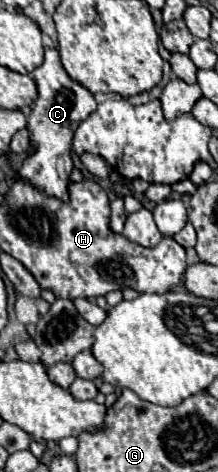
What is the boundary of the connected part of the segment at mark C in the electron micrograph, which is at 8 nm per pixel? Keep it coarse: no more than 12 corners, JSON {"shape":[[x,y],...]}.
{"shape":[[54,47],[32,71],[34,153],[20,177],[68,199],[72,137],[94,95]]}

